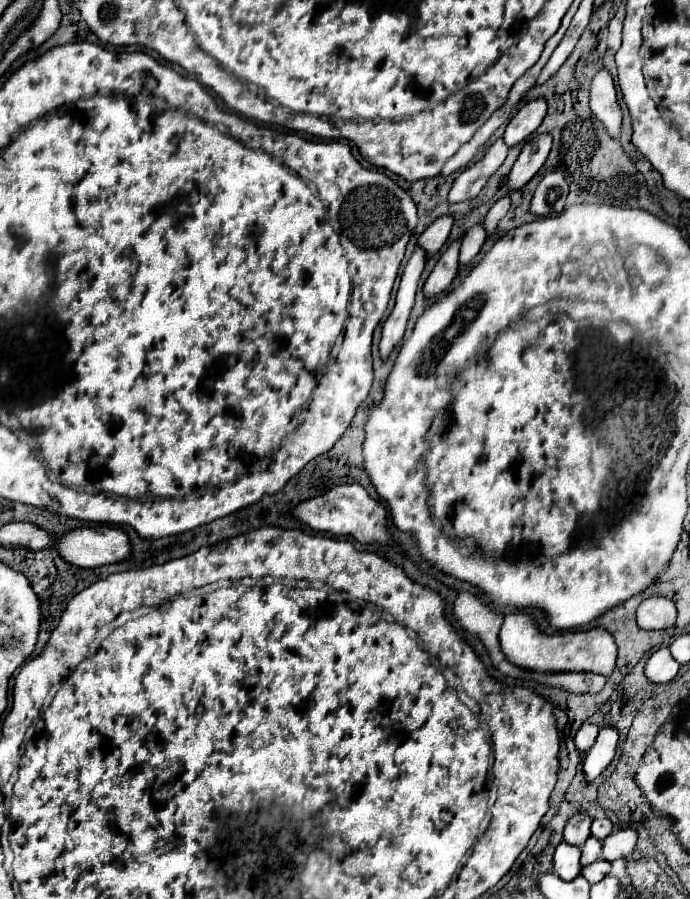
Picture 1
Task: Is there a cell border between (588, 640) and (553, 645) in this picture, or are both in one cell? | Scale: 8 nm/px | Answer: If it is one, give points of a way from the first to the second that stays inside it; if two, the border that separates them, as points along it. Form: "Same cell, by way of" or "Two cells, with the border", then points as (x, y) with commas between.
Same cell, by way of (570, 649)

